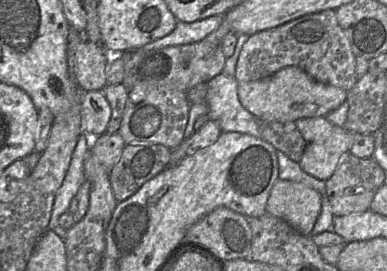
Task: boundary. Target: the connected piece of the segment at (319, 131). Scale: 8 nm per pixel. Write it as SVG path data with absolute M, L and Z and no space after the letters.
M325 116L300 118L295 123L306 142L298 162L300 167L320 180L327 180L350 151L358 133L330 123Z

